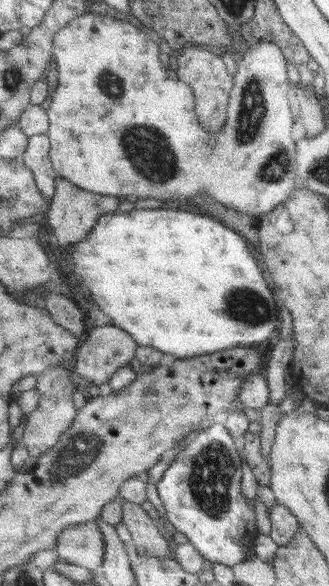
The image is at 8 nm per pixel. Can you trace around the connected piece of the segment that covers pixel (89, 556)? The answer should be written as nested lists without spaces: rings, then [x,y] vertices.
[[[97,521],[69,525],[60,534],[58,554],[67,563],[84,566],[95,570],[104,566],[106,540]]]

